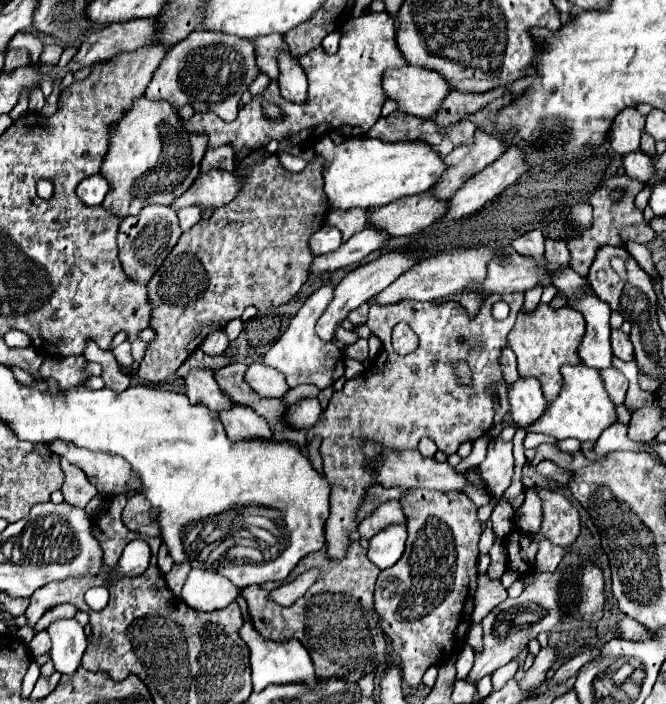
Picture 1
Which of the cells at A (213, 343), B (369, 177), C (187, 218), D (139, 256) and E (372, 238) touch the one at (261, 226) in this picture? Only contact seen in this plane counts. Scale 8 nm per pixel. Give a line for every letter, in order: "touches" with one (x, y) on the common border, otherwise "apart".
A: touches (207, 335)
B: touches (323, 180)
C: touches (192, 225)
D: touches (164, 259)
E: touches (309, 266)

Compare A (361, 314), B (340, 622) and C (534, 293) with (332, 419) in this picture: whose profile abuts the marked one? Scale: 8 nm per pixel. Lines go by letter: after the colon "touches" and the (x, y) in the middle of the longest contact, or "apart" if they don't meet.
A: touches (368, 313)
B: touches (335, 559)
C: touches (523, 300)

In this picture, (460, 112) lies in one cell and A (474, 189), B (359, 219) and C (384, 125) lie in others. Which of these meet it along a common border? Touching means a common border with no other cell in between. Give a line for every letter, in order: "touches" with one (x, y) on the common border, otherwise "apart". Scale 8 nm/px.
A: apart
B: apart
C: touches (435, 123)

